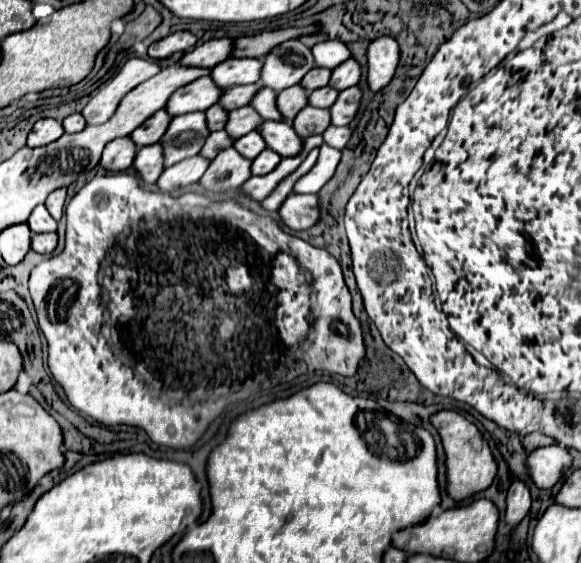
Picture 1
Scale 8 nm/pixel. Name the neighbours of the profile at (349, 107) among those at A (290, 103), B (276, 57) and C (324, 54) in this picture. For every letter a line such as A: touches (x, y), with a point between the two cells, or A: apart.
A: apart
B: apart
C: apart

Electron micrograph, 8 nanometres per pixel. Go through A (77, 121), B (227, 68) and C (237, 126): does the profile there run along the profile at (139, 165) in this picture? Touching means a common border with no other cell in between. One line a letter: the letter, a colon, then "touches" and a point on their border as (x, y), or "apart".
A: apart
B: apart
C: apart

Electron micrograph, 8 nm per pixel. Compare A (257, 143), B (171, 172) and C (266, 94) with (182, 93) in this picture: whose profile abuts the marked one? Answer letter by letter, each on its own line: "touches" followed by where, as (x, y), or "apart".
A: apart
B: apart
C: apart

